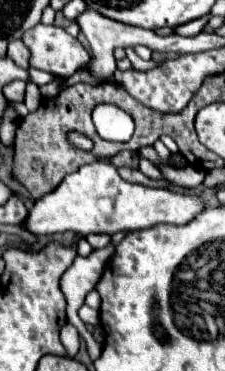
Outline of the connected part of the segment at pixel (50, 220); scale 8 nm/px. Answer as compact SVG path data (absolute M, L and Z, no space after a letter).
M104 160L80 166L76 172L68 174L62 184L36 200L34 208L26 218L26 228L32 234L56 234L56 232L80 232L88 236L90 232L116 234L120 230L140 230L156 224L184 226L194 220L200 210L204 210L204 200L196 194L184 194L170 188L148 188L142 184L128 184L120 178L118 170Z

